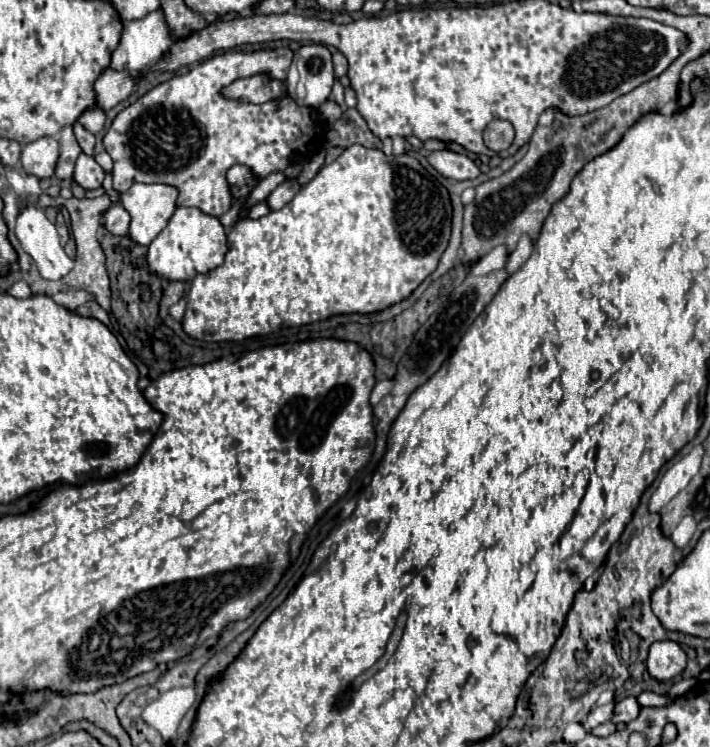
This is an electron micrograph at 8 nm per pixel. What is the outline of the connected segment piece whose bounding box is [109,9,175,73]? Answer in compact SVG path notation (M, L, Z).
M159 9L137 21L123 21L123 33L109 67L115 71L139 73L149 63L157 61L173 43L175 39L169 35Z

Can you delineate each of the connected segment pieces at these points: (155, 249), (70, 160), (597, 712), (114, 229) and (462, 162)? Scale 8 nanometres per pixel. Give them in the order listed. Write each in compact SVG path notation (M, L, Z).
M177 207L167 227L153 239L147 251L147 265L169 281L191 281L199 273L207 273L223 263L227 253L225 229L217 217L205 215L195 207Z
M67 125L61 129L59 133L59 145L61 145L61 153L59 153L59 159L57 159L57 169L55 169L55 175L59 179L71 179L73 177L73 169L75 169L75 161L81 153L79 149L79 143L73 135L73 127Z
M607 703L604 705L598 705L587 716L585 722L582 724L587 731L609 721L613 715L613 703Z
M120 203L111 205L107 213L103 213L103 225L113 235L125 235L129 229L129 213Z
M449 149L433 151L427 159L429 159L429 163L431 163L443 177L449 177L449 179L457 179L457 181L475 179L475 177L481 173L473 159L469 159L467 155L449 151Z

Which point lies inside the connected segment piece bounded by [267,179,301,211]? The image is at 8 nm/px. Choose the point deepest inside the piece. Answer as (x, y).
(286, 191)

